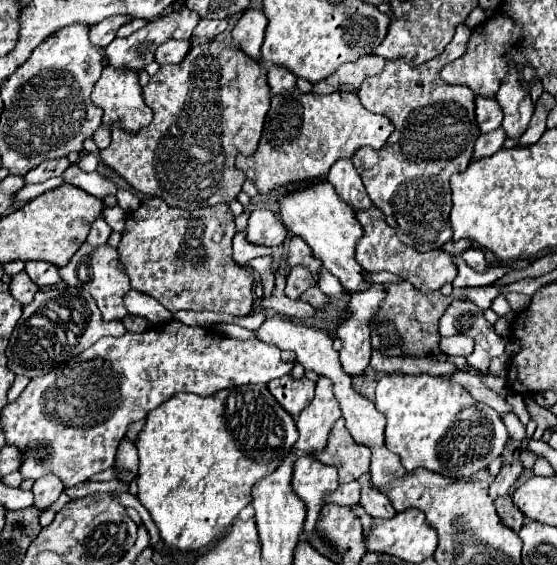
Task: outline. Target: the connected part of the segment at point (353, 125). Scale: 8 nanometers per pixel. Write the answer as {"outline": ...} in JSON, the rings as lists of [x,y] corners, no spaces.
{"outline":[[[292,89],[272,97],[258,149],[250,157],[238,155],[236,165],[256,183],[260,193],[268,193],[280,185],[324,177],[334,161],[350,159],[362,145],[380,149],[392,129],[390,119],[366,111],[356,93],[334,91],[330,95],[314,95]]]}

